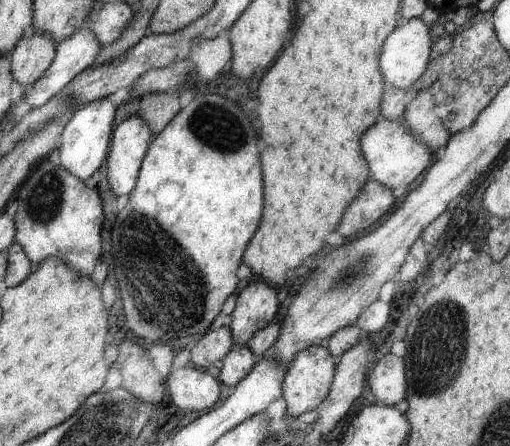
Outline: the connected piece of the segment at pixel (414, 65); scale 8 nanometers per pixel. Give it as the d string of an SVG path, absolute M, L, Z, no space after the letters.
M422 18L409 19L408 23L392 31L390 37L384 42L379 59L387 82L401 90L410 89L410 85L413 85L414 81L418 81L422 77L422 73L428 69L428 63L431 60L430 45L432 45L430 27Z

